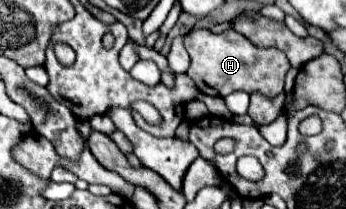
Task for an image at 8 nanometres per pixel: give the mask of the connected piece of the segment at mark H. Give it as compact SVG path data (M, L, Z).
M194 29L184 37L184 47L192 61L188 75L206 95L226 97L234 91L260 91L268 97L274 97L284 91L284 75L290 67L286 55L274 47L256 47L250 39L234 29L222 33Z

